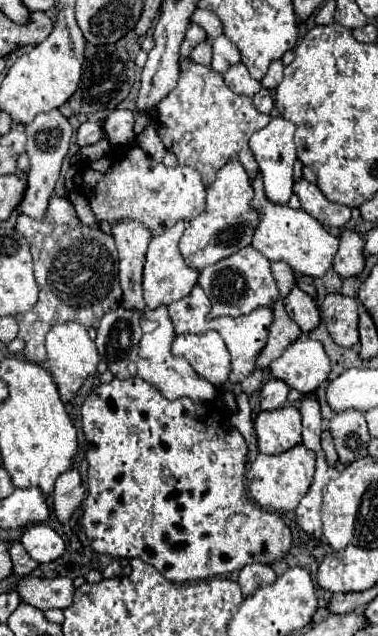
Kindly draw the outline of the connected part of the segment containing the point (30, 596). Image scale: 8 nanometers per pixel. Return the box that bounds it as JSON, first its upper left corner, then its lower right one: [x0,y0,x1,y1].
[16,577,74,611]

